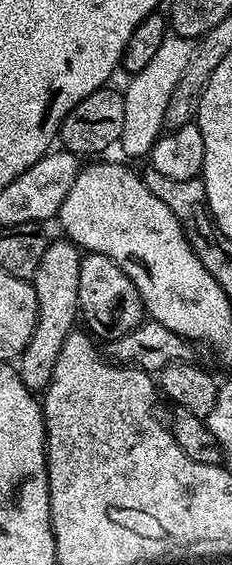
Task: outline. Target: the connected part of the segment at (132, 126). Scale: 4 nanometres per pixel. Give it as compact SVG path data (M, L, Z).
M170 32L164 39L156 54L143 67L143 71L132 74L128 78L129 86L123 89L125 102L123 103L123 131L119 142L122 149L129 157L148 158L153 150L154 143L166 128L165 116L167 115L167 102L171 99L175 87L183 71L187 71L187 63L191 59L194 42L188 37L181 37L178 33Z

